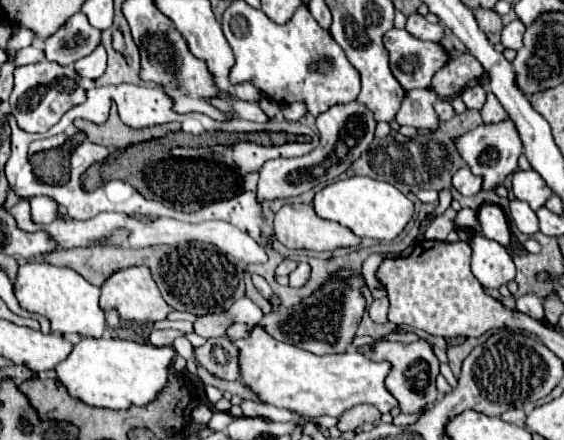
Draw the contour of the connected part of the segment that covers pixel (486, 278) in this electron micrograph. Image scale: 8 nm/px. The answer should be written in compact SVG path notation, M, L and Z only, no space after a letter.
M477 234L471 240L471 248L471 270L485 288L499 288L515 278L515 264L501 244Z

